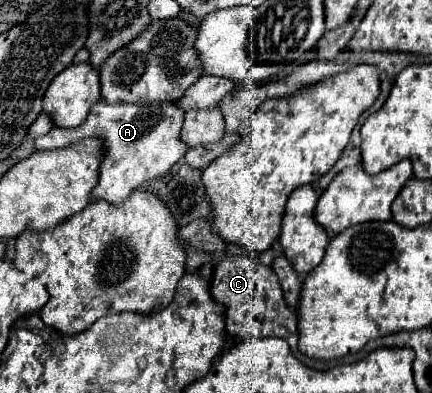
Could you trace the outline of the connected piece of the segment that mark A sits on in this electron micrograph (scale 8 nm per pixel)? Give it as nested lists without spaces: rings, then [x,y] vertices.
[[[97,101],[89,117],[83,125],[75,129],[59,129],[53,127],[47,135],[35,139],[35,151],[47,151],[47,149],[63,149],[67,145],[75,145],[81,139],[97,137],[103,139],[103,159],[99,167],[99,179],[95,189],[91,191],[93,199],[103,199],[111,205],[121,205],[131,191],[141,189],[151,179],[157,179],[159,175],[165,175],[183,155],[185,147],[179,143],[179,129],[183,111],[177,111],[173,103],[161,101],[161,103],[147,103],[147,105],[135,105],[135,103],[105,103]]]

